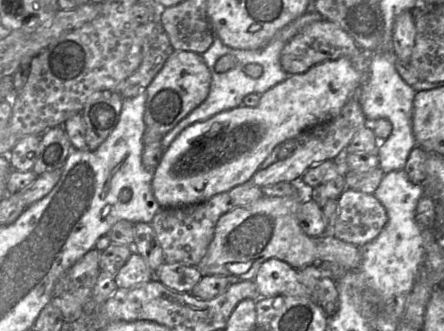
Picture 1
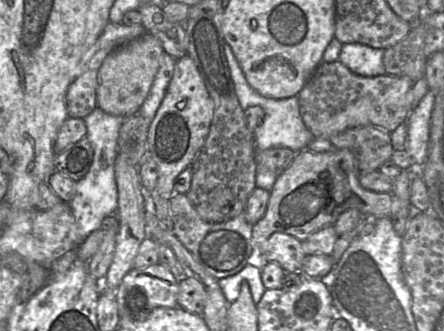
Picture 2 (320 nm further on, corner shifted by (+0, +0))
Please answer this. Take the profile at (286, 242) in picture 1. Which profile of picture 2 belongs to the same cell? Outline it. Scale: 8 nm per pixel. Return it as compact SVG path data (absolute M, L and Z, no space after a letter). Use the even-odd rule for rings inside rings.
M350 149L297 152L291 164L277 177L265 215L252 227L254 253L260 256L261 245L274 233L285 233L303 241L323 227L334 226L338 217L349 209L357 209L370 219L390 217L391 193L363 188L359 182L360 174L358 159Z

